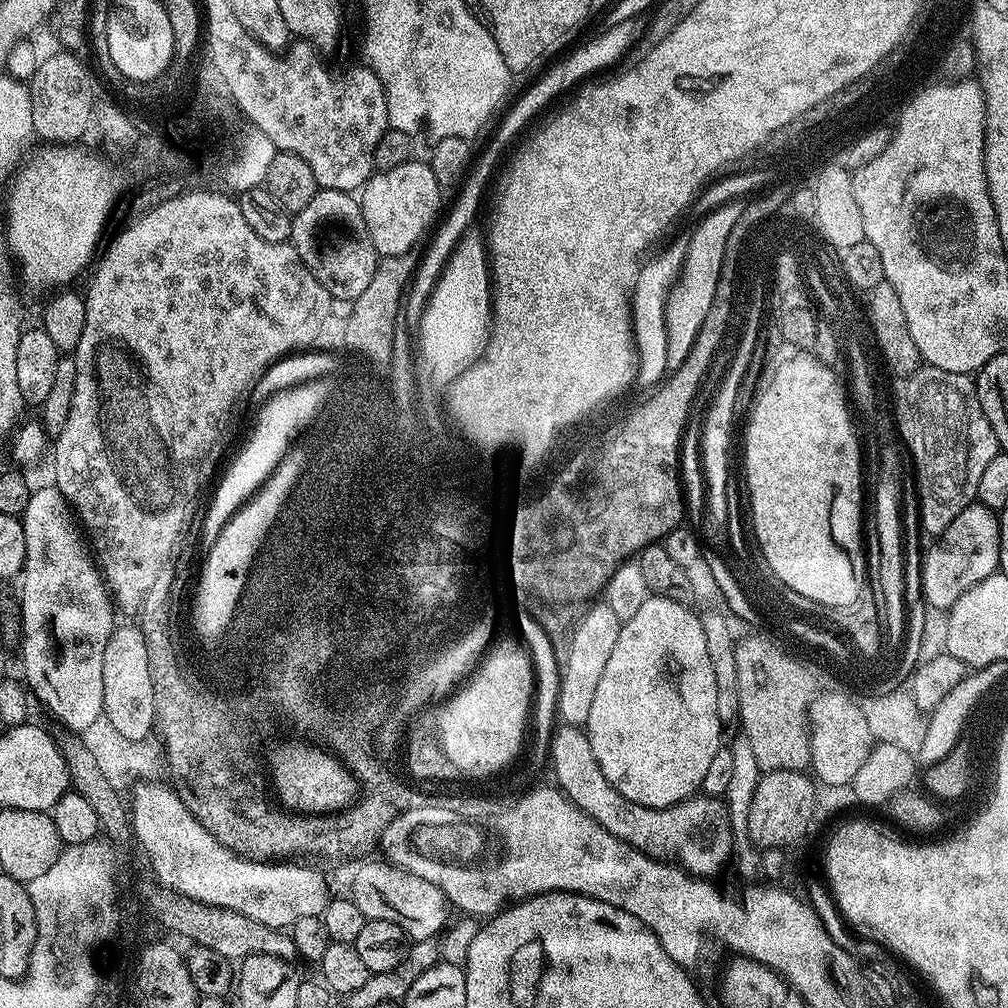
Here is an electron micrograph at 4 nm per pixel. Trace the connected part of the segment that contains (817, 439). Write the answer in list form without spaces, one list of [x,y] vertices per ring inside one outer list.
[[[796,354],[793,360],[779,364],[775,365],[776,373],[772,377],[771,375],[767,377],[768,385],[765,388],[763,385],[759,389],[751,405],[753,406],[752,417],[748,420],[748,437],[744,440],[744,472],[748,475],[748,500],[752,503],[752,528],[756,531],[755,543],[766,556],[766,561],[774,570],[774,574],[786,586],[804,594],[806,598],[823,601],[823,604],[831,610],[848,610],[856,604],[855,600],[864,592],[866,572],[856,572],[856,564],[866,564],[866,548],[852,548],[850,544],[852,540],[852,452],[854,452],[854,443],[852,432],[846,426],[842,397],[838,394],[841,382],[832,369],[812,354]]]

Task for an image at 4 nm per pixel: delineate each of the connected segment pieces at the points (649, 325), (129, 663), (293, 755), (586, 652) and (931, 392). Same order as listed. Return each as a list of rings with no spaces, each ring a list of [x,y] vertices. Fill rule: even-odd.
[[[686,233],[682,240],[673,237],[670,241],[674,248],[660,259],[643,263],[635,282],[635,290],[632,293],[632,332],[639,357],[636,382],[644,384],[647,388],[659,385],[669,369],[666,362],[665,302],[667,290],[675,283],[684,264],[685,256],[682,252],[684,246],[689,244],[689,238],[689,233]]]
[[[113,627],[110,638],[106,642],[106,654],[102,654],[102,694],[104,695],[104,715],[108,716],[113,733],[121,741],[142,739],[151,730],[154,722],[154,691],[149,685],[149,661],[146,654],[146,642],[139,627]]]
[[[288,744],[269,754],[272,780],[276,783],[276,792],[285,804],[281,804],[285,809],[296,814],[327,814],[341,813],[356,804],[358,780],[352,769],[339,755],[325,751],[320,748],[312,749],[308,744]]]
[[[593,603],[580,616],[572,635],[570,662],[560,673],[557,713],[559,719],[568,726],[587,725],[590,718],[590,706],[594,703],[594,693],[598,690],[598,682],[602,679],[602,670],[606,670],[606,662],[614,650],[614,642],[618,642],[622,621],[615,616],[614,610],[610,610],[608,604],[596,603]]]
[[[928,371],[916,376],[916,380],[908,386],[904,401],[900,403],[900,421],[902,428],[899,439],[906,449],[907,455],[912,455],[910,464],[916,467],[916,492],[920,495],[920,526],[925,537],[939,538],[946,526],[966,510],[976,500],[978,481],[990,458],[1000,451],[1000,443],[982,410],[976,397],[975,379],[967,372]]]

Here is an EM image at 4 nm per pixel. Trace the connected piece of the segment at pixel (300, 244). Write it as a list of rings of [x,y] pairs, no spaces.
[[[320,188],[310,203],[292,216],[291,244],[298,250],[298,258],[326,286],[333,301],[356,296],[364,288],[367,278],[374,274],[378,257],[374,242],[366,230],[360,201],[355,195],[329,188]]]

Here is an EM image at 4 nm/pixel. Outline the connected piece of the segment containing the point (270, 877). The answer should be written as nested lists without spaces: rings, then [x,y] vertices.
[[[146,788],[132,794],[130,821],[135,843],[143,847],[143,855],[152,855],[164,880],[203,904],[238,910],[254,922],[281,930],[291,929],[298,918],[324,915],[330,893],[328,880],[318,869],[307,868],[304,862],[263,864],[238,858],[197,827],[176,797],[163,789]]]

